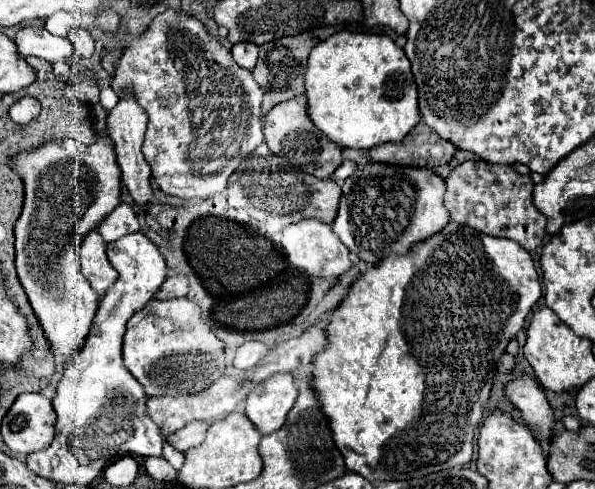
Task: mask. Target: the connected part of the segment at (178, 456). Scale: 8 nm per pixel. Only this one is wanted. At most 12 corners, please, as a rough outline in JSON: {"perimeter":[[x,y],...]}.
{"perimeter":[[167,441],[163,443],[163,457],[175,469],[183,465],[183,453],[175,451]]}

